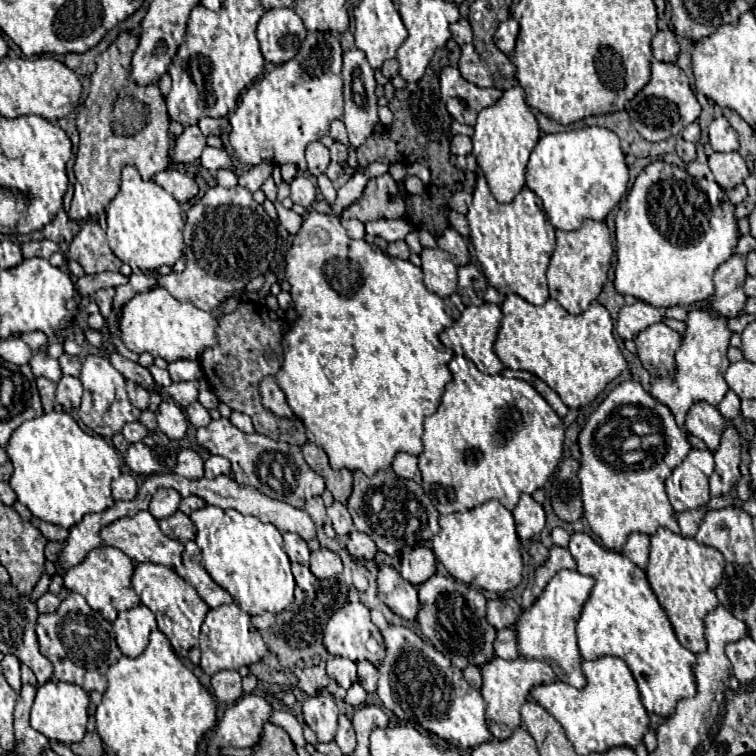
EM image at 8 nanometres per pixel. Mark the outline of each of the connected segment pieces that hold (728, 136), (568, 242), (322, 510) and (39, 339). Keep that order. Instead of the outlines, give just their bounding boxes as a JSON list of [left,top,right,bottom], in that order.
[[710,116,738,152],[548,220,612,316],[304,496,326,526],[22,332,48,352]]

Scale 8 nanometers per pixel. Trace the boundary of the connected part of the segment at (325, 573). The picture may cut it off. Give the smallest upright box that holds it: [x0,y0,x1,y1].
[310,548,342,580]

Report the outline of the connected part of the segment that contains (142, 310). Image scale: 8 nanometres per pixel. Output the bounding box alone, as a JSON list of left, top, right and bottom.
[120,286,218,362]

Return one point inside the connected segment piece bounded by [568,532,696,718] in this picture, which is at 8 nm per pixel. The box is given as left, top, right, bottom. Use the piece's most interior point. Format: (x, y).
(622, 617)

